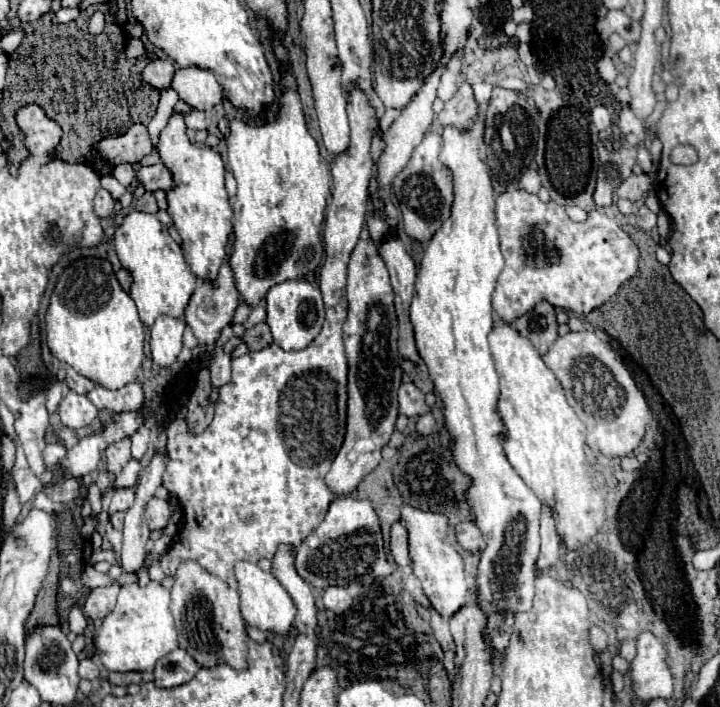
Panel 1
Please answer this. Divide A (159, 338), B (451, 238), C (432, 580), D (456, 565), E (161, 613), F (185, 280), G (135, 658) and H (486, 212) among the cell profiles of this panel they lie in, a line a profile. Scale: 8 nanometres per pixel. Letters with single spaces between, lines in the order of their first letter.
A
B H
C D
E G
F

